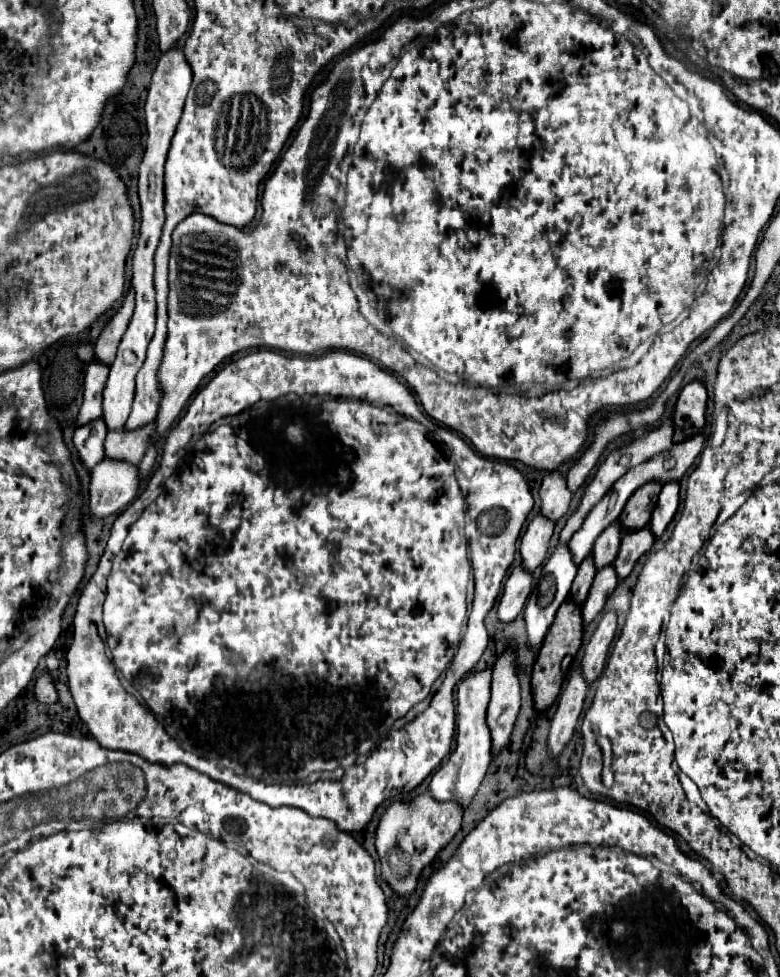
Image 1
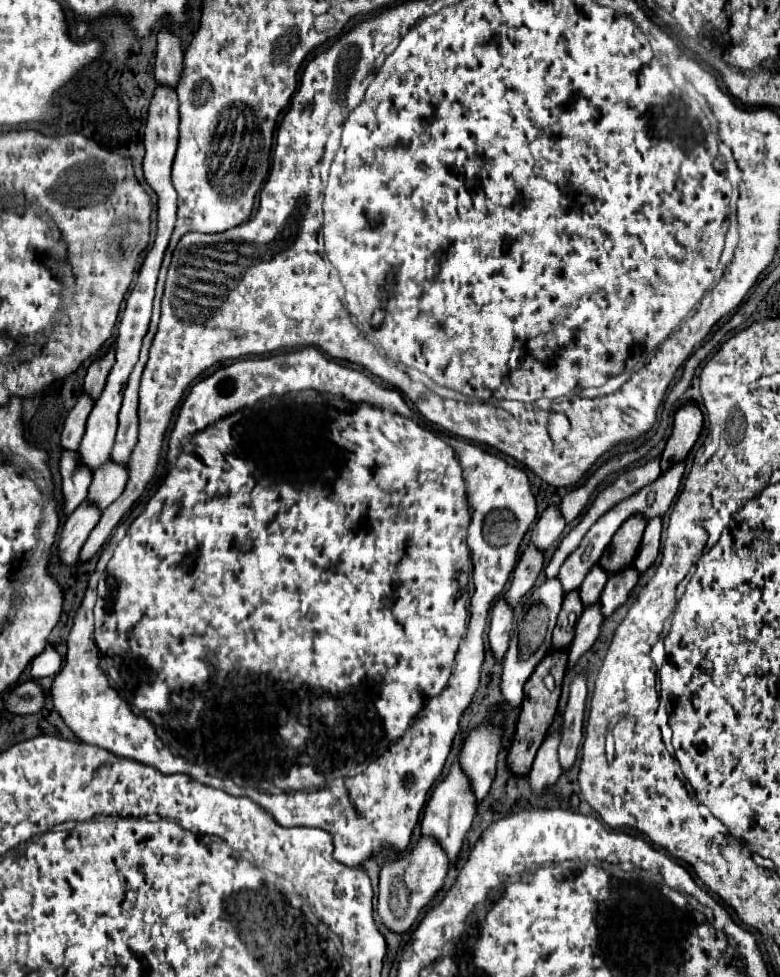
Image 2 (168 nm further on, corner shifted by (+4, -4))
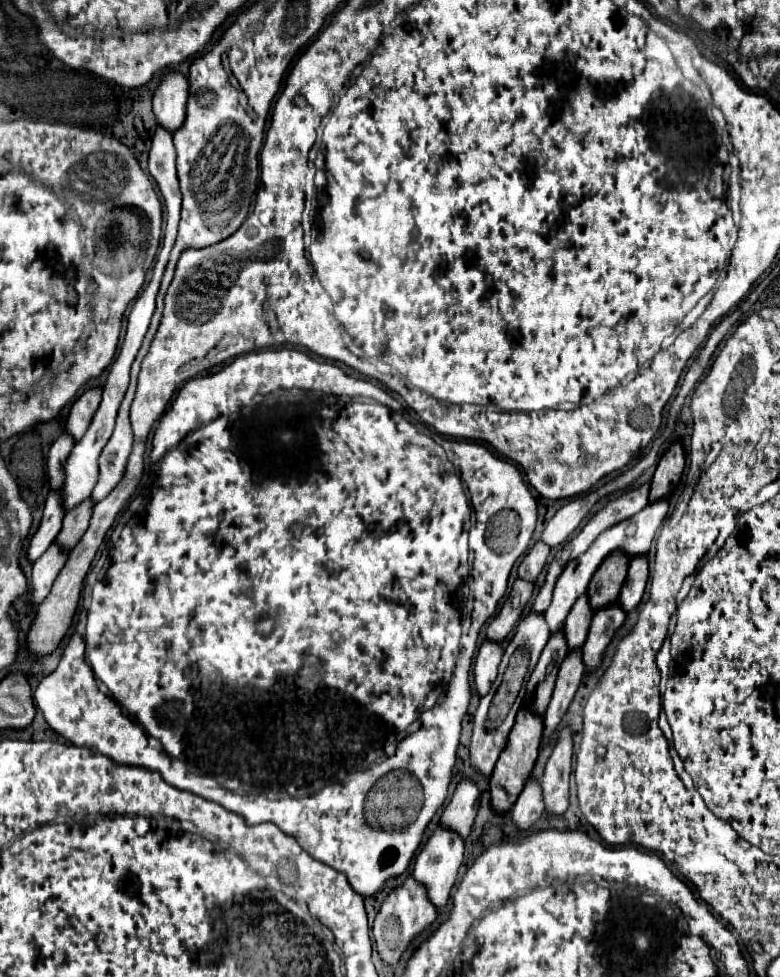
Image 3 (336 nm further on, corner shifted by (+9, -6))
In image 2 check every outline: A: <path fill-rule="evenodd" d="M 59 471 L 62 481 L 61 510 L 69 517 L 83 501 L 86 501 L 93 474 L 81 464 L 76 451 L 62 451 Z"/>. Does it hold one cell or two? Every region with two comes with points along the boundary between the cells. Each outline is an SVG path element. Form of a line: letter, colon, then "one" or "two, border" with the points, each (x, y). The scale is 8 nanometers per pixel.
A: one

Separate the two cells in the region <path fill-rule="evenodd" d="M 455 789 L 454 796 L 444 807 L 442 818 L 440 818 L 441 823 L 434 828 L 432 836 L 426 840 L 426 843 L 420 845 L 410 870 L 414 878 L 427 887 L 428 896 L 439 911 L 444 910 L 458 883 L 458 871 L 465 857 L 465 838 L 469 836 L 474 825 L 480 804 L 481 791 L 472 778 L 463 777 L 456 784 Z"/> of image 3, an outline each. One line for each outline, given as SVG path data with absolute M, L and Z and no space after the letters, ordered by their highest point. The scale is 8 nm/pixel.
M463 777L456 784L455 789L454 796L445 805L440 820L444 826L457 831L465 839L469 836L474 825L479 809L481 791L479 791L476 781L468 777Z
M438 823L432 836L426 843L420 845L411 866L411 873L416 880L422 882L427 887L428 896L437 910L444 910L445 905L454 892L454 887L458 883L458 871L465 857L465 839L457 831L451 830Z

